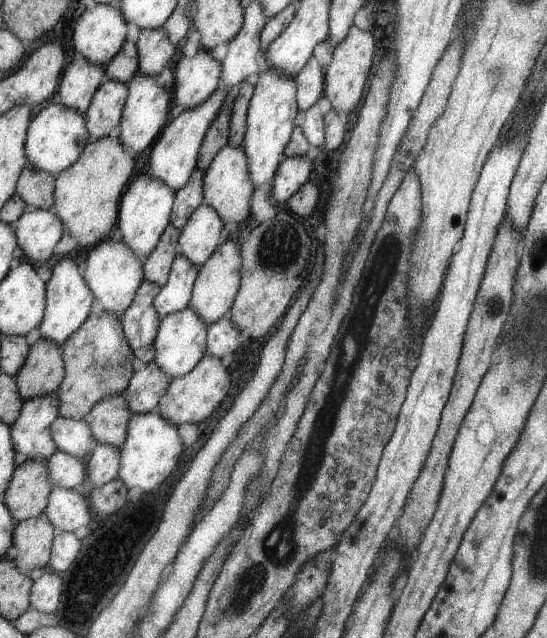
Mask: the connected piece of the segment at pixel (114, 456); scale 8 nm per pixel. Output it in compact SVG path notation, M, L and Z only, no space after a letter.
M97 443L86 459L87 482L99 487L119 478L121 449L111 444Z

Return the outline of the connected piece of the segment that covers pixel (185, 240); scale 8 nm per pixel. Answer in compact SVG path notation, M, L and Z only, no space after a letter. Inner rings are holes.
M202 203L180 230L180 254L195 265L202 266L210 260L212 252L219 248L222 228L224 221L219 212L213 206Z

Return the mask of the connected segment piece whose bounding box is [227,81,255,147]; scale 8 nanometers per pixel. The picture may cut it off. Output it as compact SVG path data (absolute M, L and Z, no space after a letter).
M248 81L242 82L237 87L237 94L232 105L229 122L229 139L227 144L230 146L237 147L244 142L245 132L247 131L247 108L254 91L255 85Z

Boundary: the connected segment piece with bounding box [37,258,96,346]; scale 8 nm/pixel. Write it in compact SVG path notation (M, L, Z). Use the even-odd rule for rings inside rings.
M62 258L58 264L52 264L52 267L47 284L47 316L37 330L37 336L52 339L61 346L91 316L96 300L85 276L80 274L80 268L72 258Z

